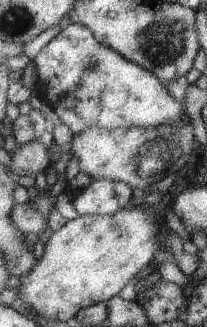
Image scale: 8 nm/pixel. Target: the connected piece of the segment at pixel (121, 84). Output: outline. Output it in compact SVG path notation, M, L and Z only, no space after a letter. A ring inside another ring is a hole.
M71 22L37 55L34 62L38 79L47 85L45 100L63 123L77 123L75 127L79 129L72 129L73 125L69 127L73 133L81 134L93 126L113 130L119 127L175 125L187 118L184 105L173 97L155 73L97 41L96 35L85 25ZM77 89L83 89L83 115L81 103L75 107L61 107L61 101Z

